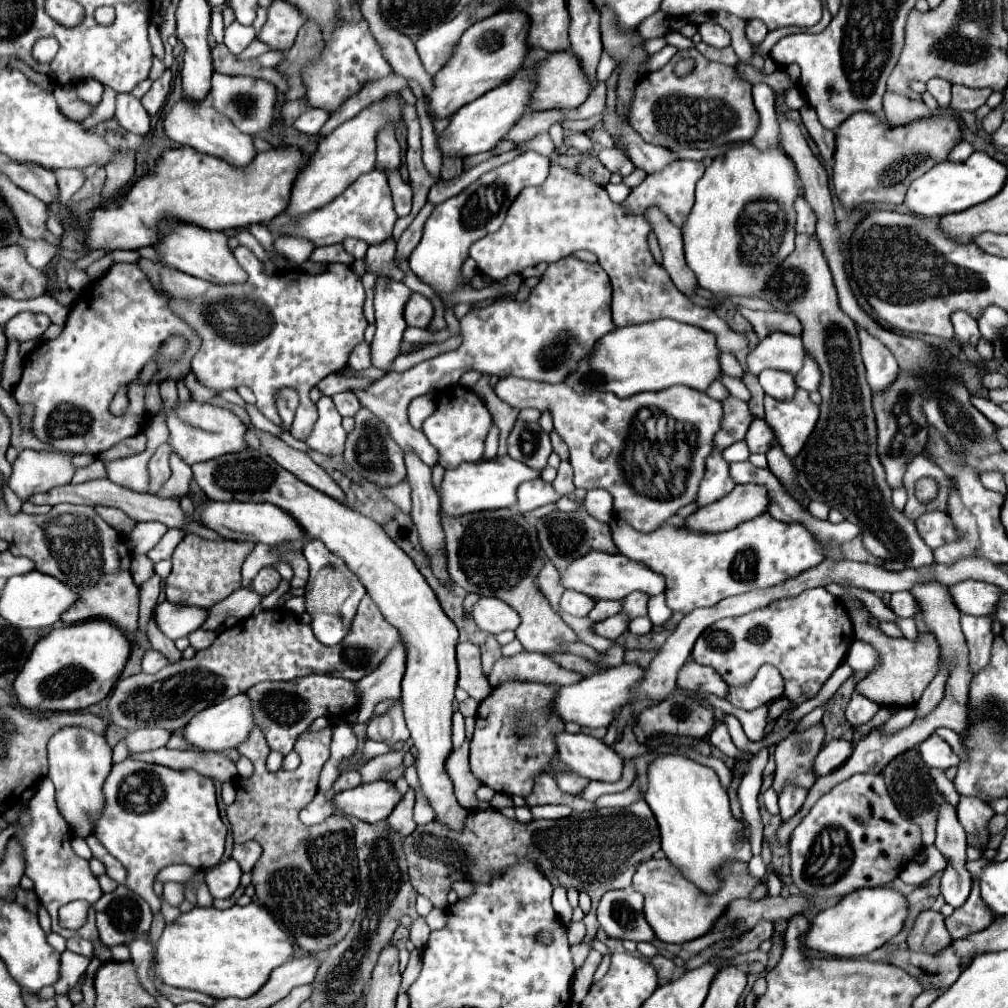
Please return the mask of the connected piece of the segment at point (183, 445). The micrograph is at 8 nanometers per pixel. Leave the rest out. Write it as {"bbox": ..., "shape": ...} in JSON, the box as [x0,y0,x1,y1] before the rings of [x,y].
{"bbox":[167,401,247,465],"shape":[[[187,401],[183,407],[177,405],[175,409],[167,413],[167,427],[171,433],[169,441],[173,441],[173,449],[189,465],[207,461],[213,457],[221,457],[225,453],[237,453],[247,447],[247,441],[245,441],[247,427],[241,423],[241,419],[233,411],[223,407]]]}

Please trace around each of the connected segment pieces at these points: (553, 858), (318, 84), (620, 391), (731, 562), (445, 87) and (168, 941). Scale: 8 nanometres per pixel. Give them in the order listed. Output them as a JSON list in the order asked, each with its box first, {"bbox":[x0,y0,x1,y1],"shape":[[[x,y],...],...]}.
[{"bbox":[403,799,661,909],"shape":[[[639,799],[627,807],[573,813],[565,819],[531,821],[529,825],[511,821],[493,807],[475,809],[467,815],[461,831],[431,821],[405,837],[403,849],[413,889],[427,897],[437,909],[445,909],[449,885],[453,881],[465,879],[487,883],[521,857],[537,861],[553,885],[561,883],[563,887],[575,887],[577,891],[589,893],[595,909],[605,891],[629,887],[637,867],[643,861],[649,861],[661,845],[659,825],[649,805]]]},{"bbox":[303,19,391,111],"shape":[[[361,19],[359,23],[343,23],[331,35],[331,41],[325,45],[321,59],[313,65],[307,65],[303,71],[303,83],[307,87],[307,101],[313,107],[321,107],[325,111],[335,111],[343,101],[347,101],[353,93],[361,89],[365,81],[373,81],[391,73],[389,63],[381,55],[381,45],[369,33],[367,23]]]},{"bbox":[565,319,721,397],"shape":[[[661,319],[645,325],[621,327],[601,337],[589,357],[579,361],[577,369],[567,375],[565,385],[575,393],[609,391],[617,397],[661,391],[671,385],[687,385],[705,391],[721,371],[717,357],[719,349],[711,333],[673,319]]]},{"bbox":[609,513,823,613],"shape":[[[761,513],[751,521],[745,521],[737,525],[731,531],[725,533],[687,533],[677,527],[659,527],[653,533],[637,533],[631,525],[627,525],[623,519],[611,519],[609,527],[613,531],[613,541],[619,547],[623,555],[629,555],[631,559],[637,559],[645,565],[649,565],[655,573],[663,575],[667,581],[665,597],[667,605],[673,611],[689,613],[697,607],[711,607],[719,603],[725,597],[747,593],[759,587],[773,587],[779,585],[791,577],[801,575],[803,571],[819,565],[823,561],[821,551],[817,549],[815,537],[797,523],[783,523],[773,519],[769,513]]]},{"bbox":[427,11,525,119],"shape":[[[499,11],[473,23],[455,45],[453,57],[433,75],[433,89],[427,93],[431,117],[449,119],[463,105],[507,83],[521,69],[525,55],[525,17],[521,13]]]},{"bbox":[157,901,293,999],"shape":[[[251,901],[249,905],[233,905],[231,909],[201,909],[193,907],[189,913],[181,913],[175,923],[167,925],[159,943],[157,943],[157,975],[165,985],[191,989],[205,993],[213,999],[225,997],[251,997],[255,995],[269,979],[271,971],[293,957],[293,943],[289,935],[277,925],[277,921],[267,913],[263,905]]]}]

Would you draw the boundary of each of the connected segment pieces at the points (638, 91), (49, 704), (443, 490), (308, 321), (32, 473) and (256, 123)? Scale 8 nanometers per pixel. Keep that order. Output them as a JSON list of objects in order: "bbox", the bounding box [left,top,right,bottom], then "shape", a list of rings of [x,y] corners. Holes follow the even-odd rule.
[{"bbox":[629,47,759,149],"shape":[[[695,47],[691,49],[681,49],[675,53],[675,57],[659,71],[653,71],[645,75],[633,91],[631,107],[629,107],[629,125],[651,145],[661,145],[665,149],[677,149],[677,147],[691,147],[691,149],[711,149],[711,147],[721,147],[727,143],[737,143],[737,141],[749,141],[755,131],[757,131],[759,115],[753,107],[751,99],[751,83],[741,79],[737,75],[735,67],[721,65],[715,61],[707,61]],[[691,57],[697,61],[697,67],[691,75],[679,79],[673,73],[673,67],[679,59]]]},{"bbox":[13,621,129,713],"shape":[[[85,621],[63,629],[53,629],[33,647],[29,659],[13,681],[13,691],[19,705],[29,711],[55,713],[85,709],[111,693],[129,651],[129,641],[109,621]]]},{"bbox":[439,457,541,517],"shape":[[[511,457],[491,459],[491,461],[477,461],[477,463],[461,463],[457,469],[445,471],[445,477],[439,487],[439,501],[441,501],[441,515],[445,517],[461,517],[467,513],[479,511],[493,511],[493,509],[511,509],[517,505],[517,487],[523,481],[531,481],[541,473],[513,461]]]},{"bbox":[137,247,367,439],"shape":[[[237,247],[235,259],[249,275],[245,285],[209,285],[197,277],[167,269],[167,265],[155,263],[151,259],[139,259],[137,265],[151,277],[151,281],[161,291],[169,295],[171,309],[179,317],[183,317],[197,331],[197,335],[203,337],[203,345],[191,363],[191,367],[195,367],[197,381],[213,391],[235,389],[239,385],[249,387],[257,397],[257,409],[278,426],[281,426],[281,419],[275,407],[275,395],[283,387],[295,389],[299,394],[299,406],[291,435],[295,439],[307,437],[309,429],[317,421],[317,408],[309,397],[311,389],[329,373],[343,371],[347,367],[351,351],[363,341],[367,321],[363,317],[365,289],[361,285],[361,279],[349,265],[343,263],[331,263],[321,275],[289,271],[269,277],[263,271],[263,263],[247,247]]]},{"bbox":[9,449,75,501],"shape":[[[25,449],[13,463],[9,487],[21,501],[25,501],[31,495],[47,493],[57,485],[67,485],[73,473],[75,467],[67,455]]]},{"bbox":[211,73,277,135],"shape":[[[213,73],[213,87],[211,87],[211,97],[213,97],[213,107],[229,117],[229,121],[243,133],[255,135],[261,131],[271,129],[275,121],[275,103],[277,103],[277,89],[273,83],[265,79],[255,77],[231,77],[231,75],[221,75]]]}]

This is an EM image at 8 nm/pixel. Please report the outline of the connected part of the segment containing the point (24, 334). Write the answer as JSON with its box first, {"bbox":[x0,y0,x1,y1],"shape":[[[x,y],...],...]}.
{"bbox":[5,313,51,341],"shape":[[[19,313],[5,325],[7,337],[17,337],[19,341],[31,341],[45,333],[45,329],[51,325],[51,319],[45,313]]]}

